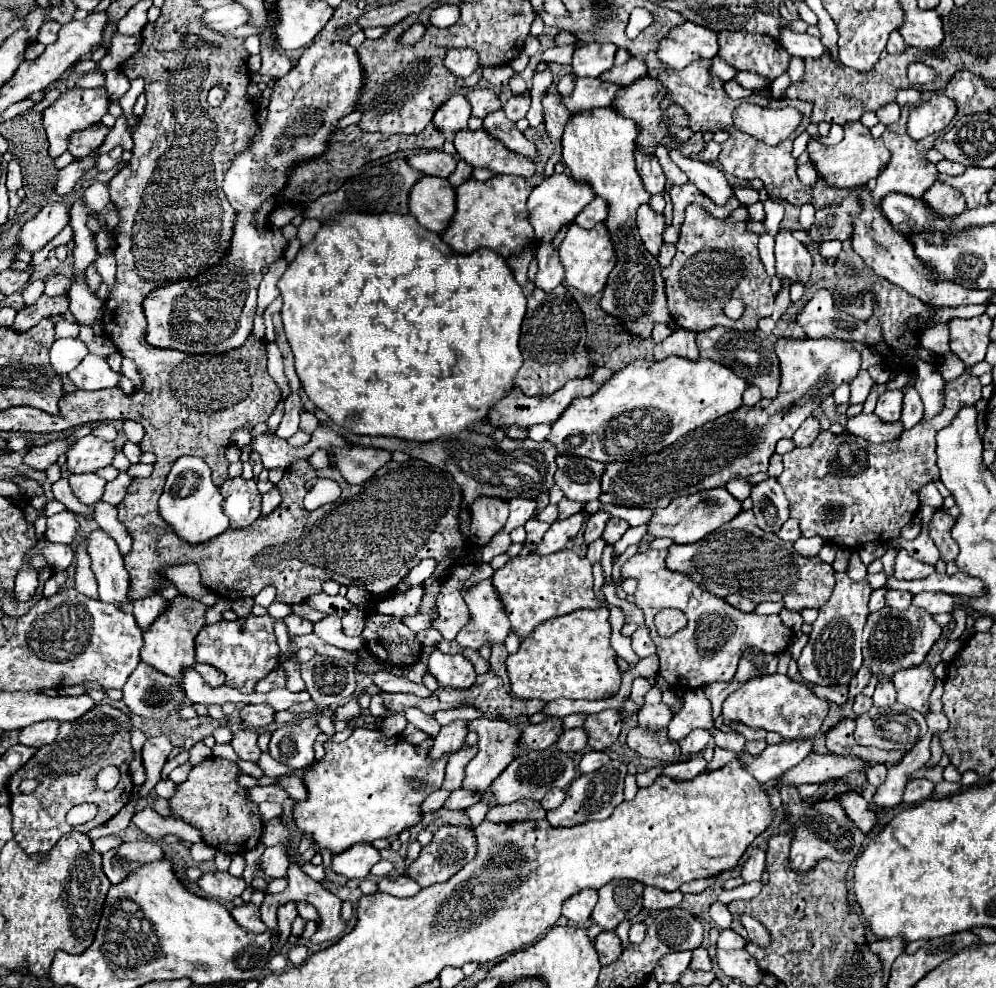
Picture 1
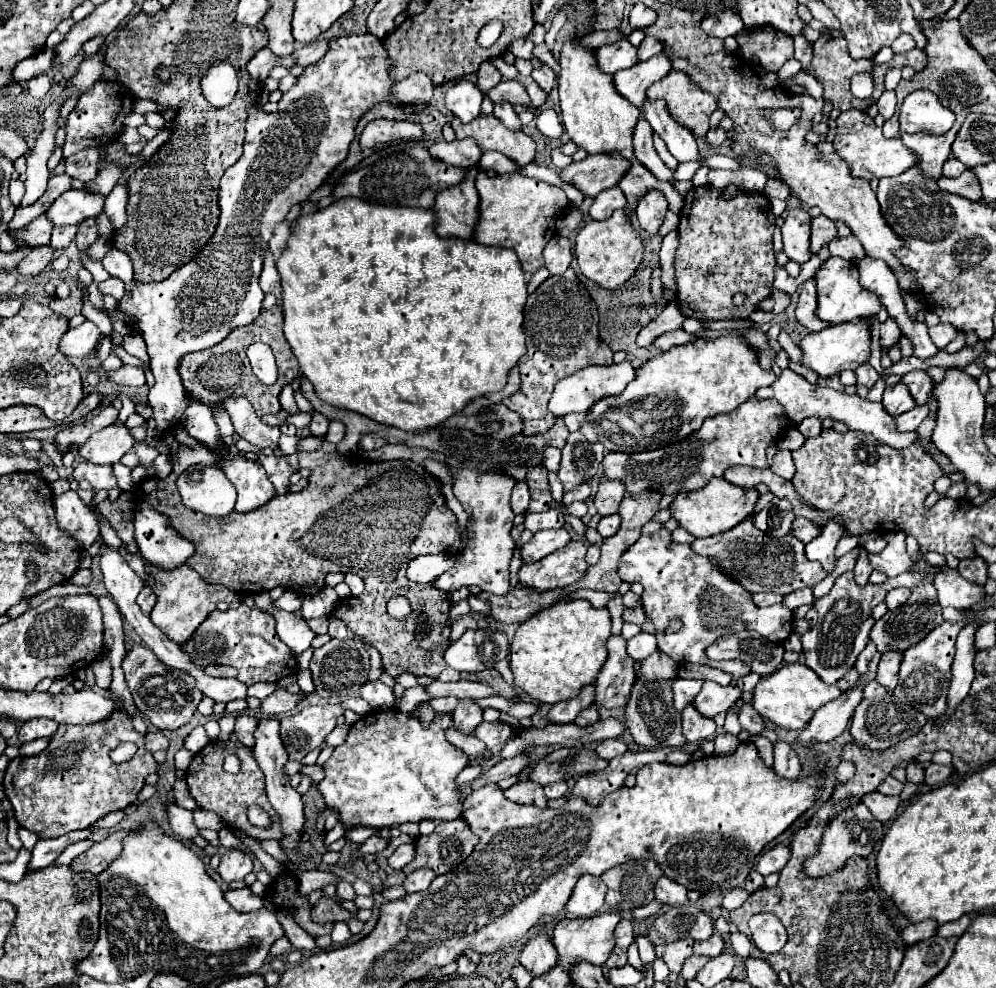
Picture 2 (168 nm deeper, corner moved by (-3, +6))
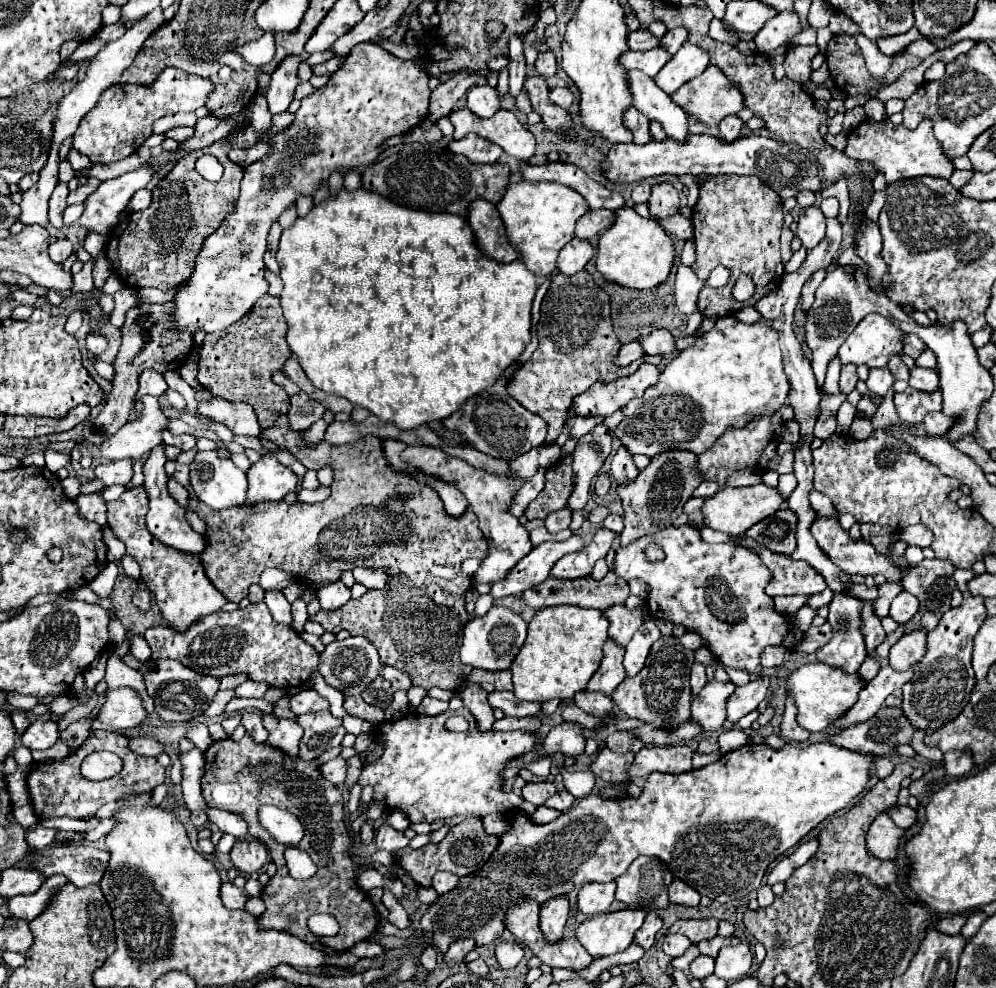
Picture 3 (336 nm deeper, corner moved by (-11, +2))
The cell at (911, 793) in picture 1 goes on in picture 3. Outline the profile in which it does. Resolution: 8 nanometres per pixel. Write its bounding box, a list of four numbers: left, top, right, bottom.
[945,751,973,779]

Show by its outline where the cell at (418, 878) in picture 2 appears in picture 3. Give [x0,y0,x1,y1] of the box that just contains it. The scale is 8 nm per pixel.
[431,871,459,893]

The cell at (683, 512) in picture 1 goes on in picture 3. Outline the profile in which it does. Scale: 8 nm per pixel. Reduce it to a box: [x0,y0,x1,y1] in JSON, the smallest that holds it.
[701,483,785,537]

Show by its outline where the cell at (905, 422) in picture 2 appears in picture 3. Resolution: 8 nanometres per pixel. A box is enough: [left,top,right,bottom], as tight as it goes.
[921,413,953,435]

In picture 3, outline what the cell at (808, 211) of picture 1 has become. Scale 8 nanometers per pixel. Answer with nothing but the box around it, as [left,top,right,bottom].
[821,197,839,217]

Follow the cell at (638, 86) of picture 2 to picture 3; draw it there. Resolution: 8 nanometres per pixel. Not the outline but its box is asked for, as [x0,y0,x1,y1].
[653,43,709,93]

